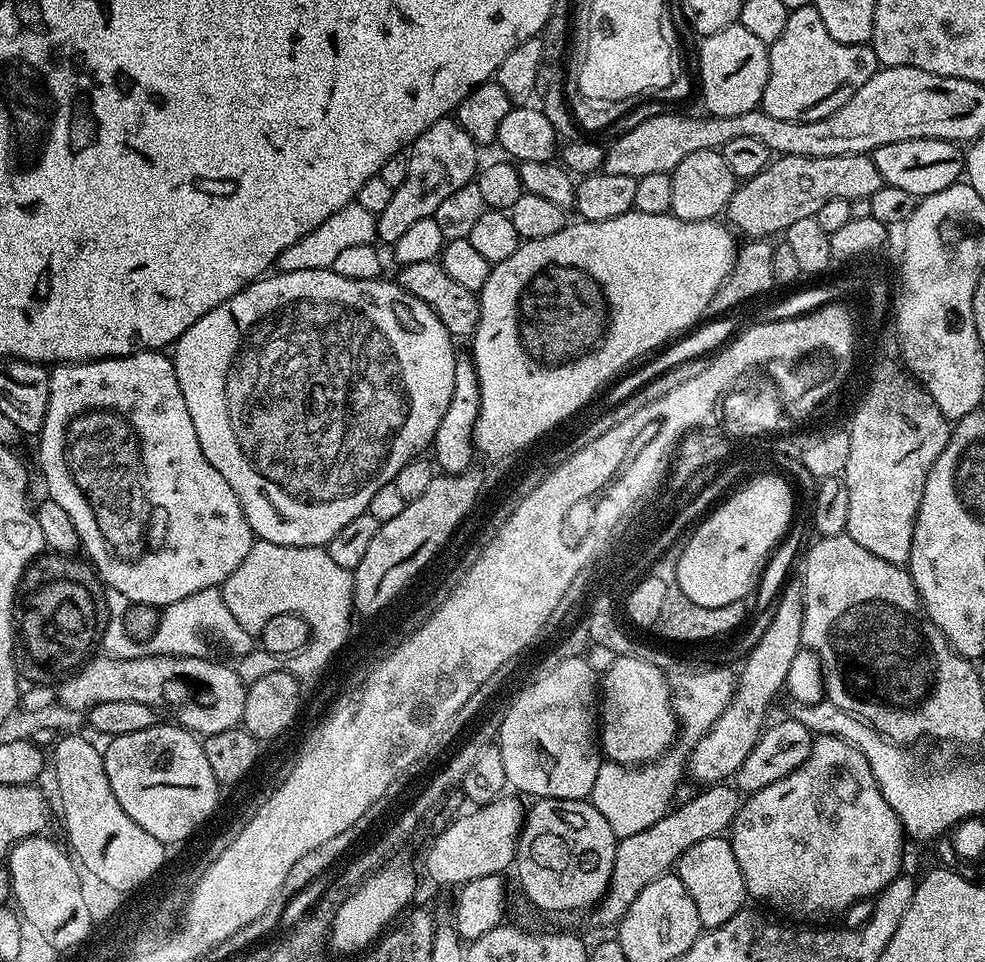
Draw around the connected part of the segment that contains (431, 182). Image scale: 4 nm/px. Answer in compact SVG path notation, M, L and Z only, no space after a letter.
M445 118L431 124L407 149L406 182L392 189L386 210L376 217L376 240L384 246L394 245L409 226L414 226L414 222L435 217L438 206L442 206L454 190L462 190L462 186L475 181L478 175L476 152L478 146L456 119Z

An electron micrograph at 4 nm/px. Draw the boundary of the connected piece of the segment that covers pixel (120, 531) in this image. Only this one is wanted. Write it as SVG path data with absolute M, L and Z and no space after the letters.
M153 350L115 356L109 360L85 360L82 364L58 364L49 371L48 385L50 402L46 406L46 422L38 433L40 472L48 487L46 496L58 502L66 514L70 514L70 522L74 522L74 530L80 539L80 548L85 552L83 555L98 576L100 572L108 588L121 592L124 599L133 605L153 604L156 610L160 610L165 604L173 604L190 594L198 594L198 590L223 584L227 576L238 570L254 543L250 522L246 522L246 514L238 502L238 494L230 490L230 482L226 482L226 478L222 478L222 474L218 474L210 462L206 462L206 454L202 454L202 446L198 446L198 434L194 434L194 421L190 418L190 410L186 410L186 398L182 398L182 390L178 390L178 378L174 374L171 355Z

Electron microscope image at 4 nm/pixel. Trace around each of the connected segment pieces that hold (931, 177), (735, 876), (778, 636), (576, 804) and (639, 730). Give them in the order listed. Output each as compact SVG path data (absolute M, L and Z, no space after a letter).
M918 138L906 142L890 142L890 146L882 146L871 153L874 166L878 166L878 174L882 174L885 184L898 186L898 190L906 190L906 194L917 198L938 194L951 184L961 179L966 168L966 160L962 155L961 145L951 140L938 138Z
M723 835L706 838L690 846L680 856L674 872L679 876L682 886L686 886L690 898L694 898L698 906L698 918L705 929L717 928L730 922L730 918L734 918L734 914L738 914L749 899L742 870L738 870L738 858L734 858L732 841Z
M799 581L787 583L781 590L775 612L761 636L755 639L754 650L743 661L733 700L690 753L687 771L700 784L718 784L735 775L757 744L766 726L766 712L774 696L785 687L788 670L796 654L803 647L802 614L804 613L803 585Z
M537 799L533 804L527 809L514 861L523 892L544 912L595 907L608 889L618 841L608 820L589 801Z
M616 656L613 664L602 673L598 684L598 743L603 755L611 763L625 766L639 766L645 762L657 761L673 747L677 733L673 694L665 671L641 657Z

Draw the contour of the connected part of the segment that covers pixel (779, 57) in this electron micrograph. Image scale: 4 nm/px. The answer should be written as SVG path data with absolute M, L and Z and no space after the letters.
M815 3L793 8L786 18L782 34L768 49L768 81L762 110L770 118L790 122L810 122L834 114L838 106L850 102L861 86L866 86L878 70L871 43L847 44L830 38Z

